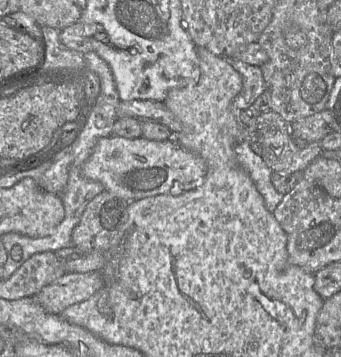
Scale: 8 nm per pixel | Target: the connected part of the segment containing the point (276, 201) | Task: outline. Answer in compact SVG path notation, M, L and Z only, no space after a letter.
M248 140L235 145L235 152L238 163L249 174L262 195L267 210L273 213L283 200L284 195L275 189L271 181L272 169L259 155L254 153Z

